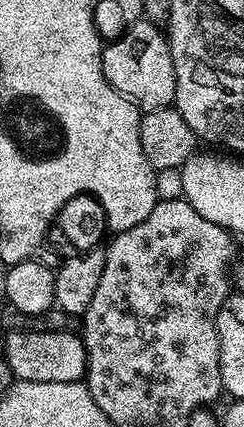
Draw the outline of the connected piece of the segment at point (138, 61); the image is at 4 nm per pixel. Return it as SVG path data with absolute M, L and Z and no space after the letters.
M142 17L135 23L130 23L118 39L106 42L101 53L103 73L110 85L119 92L132 99L142 112L173 107L175 97L175 65L171 61L171 49L166 32L158 24L150 23Z

